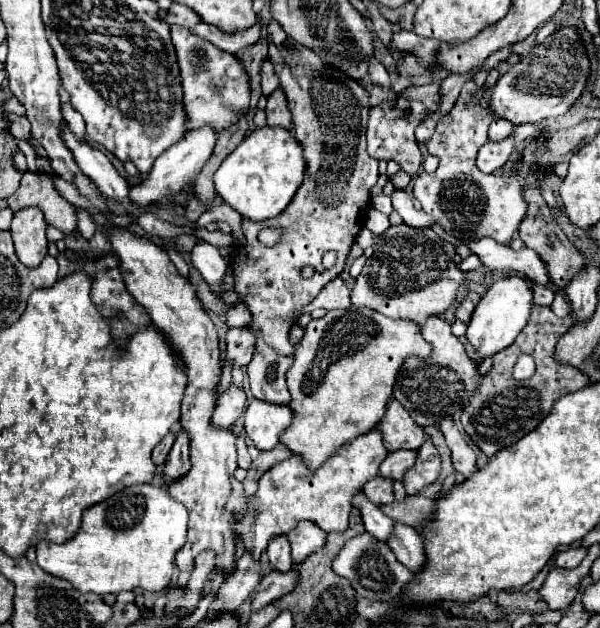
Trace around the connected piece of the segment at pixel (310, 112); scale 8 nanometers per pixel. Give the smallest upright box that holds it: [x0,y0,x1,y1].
[229,20,379,404]

